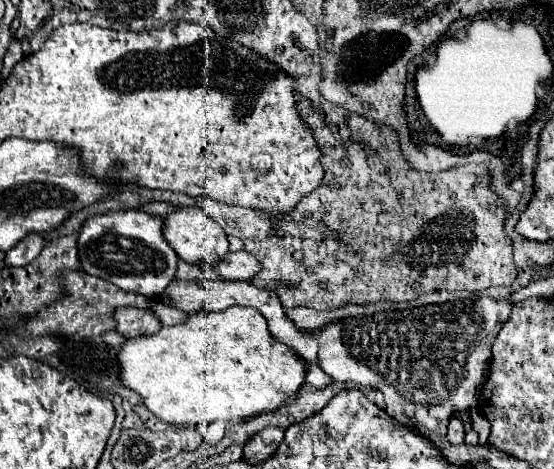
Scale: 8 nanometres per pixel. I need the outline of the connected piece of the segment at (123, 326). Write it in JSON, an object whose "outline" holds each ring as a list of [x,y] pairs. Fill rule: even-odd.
{"outline":[[[116,308],[112,316],[116,318],[116,332],[122,336],[154,334],[162,326],[152,312],[140,308]]]}

